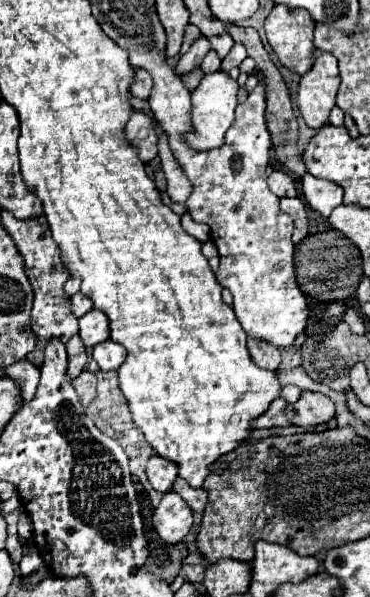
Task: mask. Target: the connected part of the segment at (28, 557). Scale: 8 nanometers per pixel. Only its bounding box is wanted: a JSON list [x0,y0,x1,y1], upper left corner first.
[20,543,42,575]

